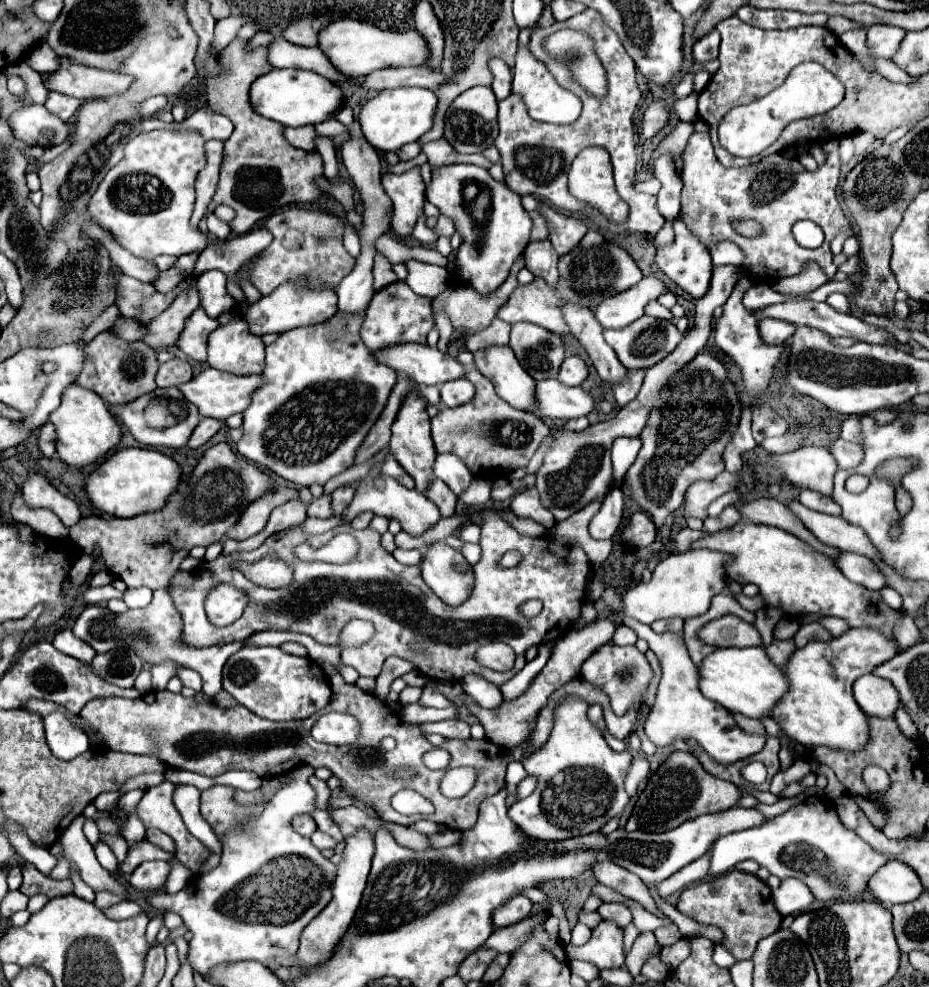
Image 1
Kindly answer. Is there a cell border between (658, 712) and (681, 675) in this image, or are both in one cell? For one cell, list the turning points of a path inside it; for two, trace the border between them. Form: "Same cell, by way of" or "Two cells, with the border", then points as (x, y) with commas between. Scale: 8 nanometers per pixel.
Same cell, by way of (676, 696)

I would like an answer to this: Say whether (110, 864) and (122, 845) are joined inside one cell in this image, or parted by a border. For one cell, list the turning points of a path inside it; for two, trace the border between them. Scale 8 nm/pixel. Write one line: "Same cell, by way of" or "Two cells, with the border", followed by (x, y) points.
Two cells, with the border (100, 841), (105, 842), (112, 849), (112, 852), (116, 855), (119, 865)

